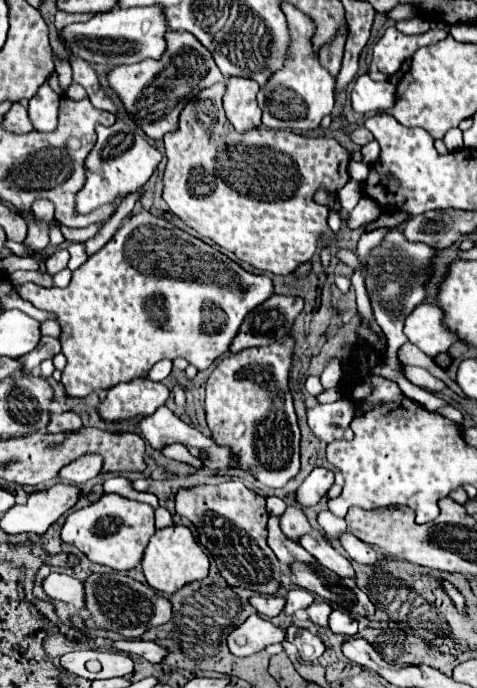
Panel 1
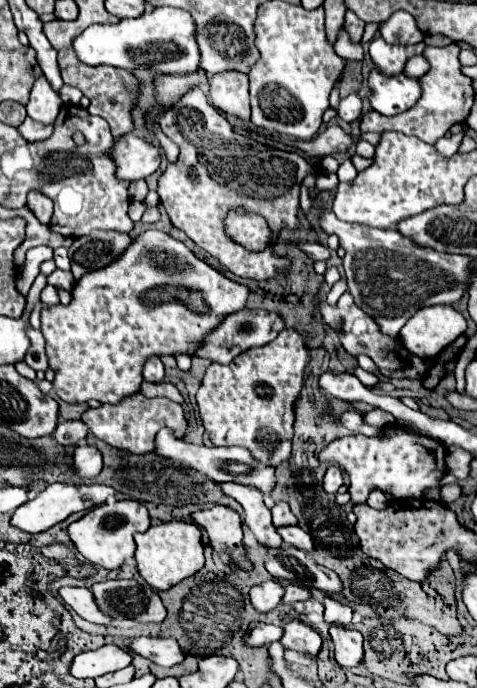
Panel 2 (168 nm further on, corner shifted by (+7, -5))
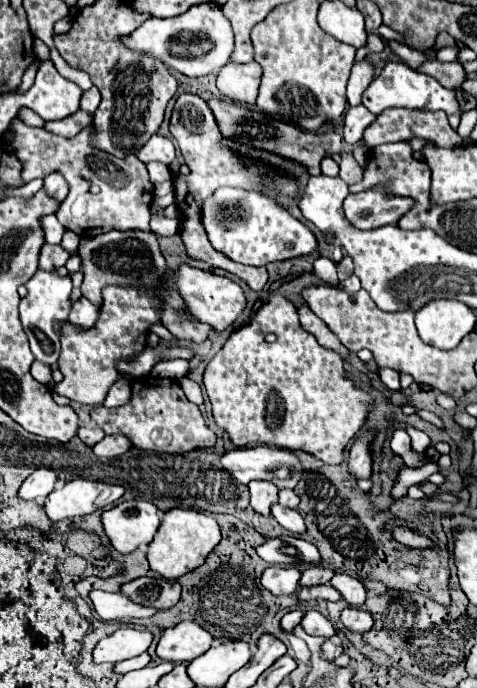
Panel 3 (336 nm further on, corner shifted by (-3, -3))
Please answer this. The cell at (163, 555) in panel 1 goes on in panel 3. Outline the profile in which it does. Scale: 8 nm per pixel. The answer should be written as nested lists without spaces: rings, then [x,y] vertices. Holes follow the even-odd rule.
[[[173,507],[165,513],[153,541],[147,549],[147,559],[153,571],[157,571],[165,579],[179,579],[183,573],[189,573],[191,569],[203,565],[207,559],[207,553],[215,549],[215,545],[221,541],[221,527],[213,515],[195,511],[195,509],[181,509]]]

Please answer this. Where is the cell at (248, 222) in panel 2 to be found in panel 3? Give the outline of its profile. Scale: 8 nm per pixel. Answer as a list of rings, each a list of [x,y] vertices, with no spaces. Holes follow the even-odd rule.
[[[219,187],[211,197],[205,199],[201,219],[213,249],[243,265],[261,267],[273,261],[309,255],[313,249],[317,249],[317,239],[313,233],[287,209],[259,191]]]

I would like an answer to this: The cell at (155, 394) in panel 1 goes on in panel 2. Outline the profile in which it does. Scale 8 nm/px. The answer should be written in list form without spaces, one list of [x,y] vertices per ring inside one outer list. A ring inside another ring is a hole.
[[[141,393],[131,395],[129,399],[123,399],[117,405],[105,403],[101,407],[88,408],[83,413],[83,423],[91,429],[91,433],[97,439],[101,439],[101,441],[105,441],[117,449],[125,449],[129,453],[153,451],[153,439],[161,427],[173,429],[177,433],[177,437],[185,435],[185,413],[183,413],[183,407],[179,403],[165,399],[165,397],[149,399]]]

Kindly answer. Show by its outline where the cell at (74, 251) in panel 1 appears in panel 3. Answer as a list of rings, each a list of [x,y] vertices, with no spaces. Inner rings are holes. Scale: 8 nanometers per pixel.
[[[65,231],[65,235],[63,235],[63,241],[61,241],[61,247],[63,249],[67,249],[69,253],[77,253],[75,249],[79,247],[79,235],[77,233],[73,233],[73,231]]]

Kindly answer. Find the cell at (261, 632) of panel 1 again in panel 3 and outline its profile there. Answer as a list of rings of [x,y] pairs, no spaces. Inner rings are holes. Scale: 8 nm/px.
[[[289,611],[289,613],[285,613],[283,615],[283,621],[281,621],[281,627],[285,629],[285,631],[293,631],[299,623],[301,623],[301,619],[303,619],[303,611]]]

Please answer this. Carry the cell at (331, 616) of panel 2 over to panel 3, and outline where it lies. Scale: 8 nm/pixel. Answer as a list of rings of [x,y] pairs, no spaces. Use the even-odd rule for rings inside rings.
[[[337,573],[331,579],[331,585],[335,585],[335,589],[341,593],[341,597],[349,605],[363,605],[365,603],[365,585],[361,579],[345,575],[345,573]]]

